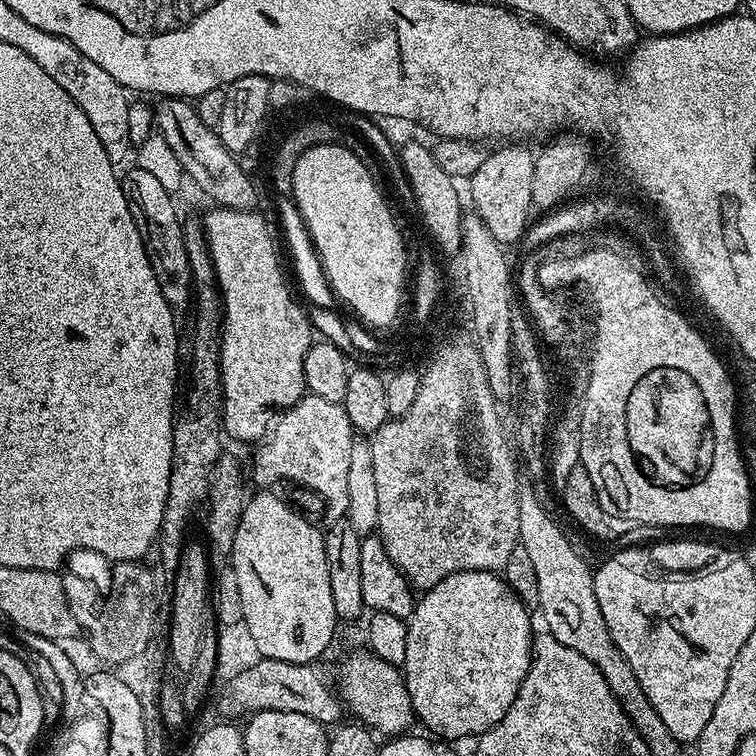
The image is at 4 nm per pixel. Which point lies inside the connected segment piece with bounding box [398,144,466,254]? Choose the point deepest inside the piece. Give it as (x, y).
(437, 199)

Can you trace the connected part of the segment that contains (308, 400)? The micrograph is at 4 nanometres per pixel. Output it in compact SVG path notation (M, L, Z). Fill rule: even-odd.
M305 394L293 408L285 408L275 417L270 431L264 437L256 452L256 465L252 468L252 476L260 486L272 486L275 480L293 480L312 492L317 492L322 499L334 507L343 509L347 505L347 479L350 471L350 448L354 439L354 429L346 414L343 404L326 402L326 398L318 398Z

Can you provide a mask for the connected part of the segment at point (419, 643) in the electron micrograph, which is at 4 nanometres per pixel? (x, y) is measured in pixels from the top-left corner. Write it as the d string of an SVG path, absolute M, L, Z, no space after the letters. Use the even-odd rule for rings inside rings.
M466 570L465 572L450 574L446 578L442 578L442 582L438 582L438 586L427 589L417 599L416 607L413 608L411 617L407 621L406 662L402 666L402 675L406 690L410 694L410 702L412 703L415 719L419 723L421 720L429 728L427 731L433 737L445 742L457 742L456 740L464 740L467 736L479 738L483 732L490 731L495 724L502 722L506 710L510 710L514 698L518 698L518 690L532 665L534 631L532 632L532 616L528 612L531 612L529 605L522 603L516 597L514 590L510 590L510 586L504 581L503 575L495 572L483 572L482 570Z

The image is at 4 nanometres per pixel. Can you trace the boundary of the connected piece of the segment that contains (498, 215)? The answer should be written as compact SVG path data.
M500 146L500 149L489 151L487 158L474 170L467 181L468 192L472 195L475 215L486 222L486 230L494 234L498 243L511 246L523 237L529 223L528 215L534 212L530 198L530 182L534 174L533 149L528 146Z

